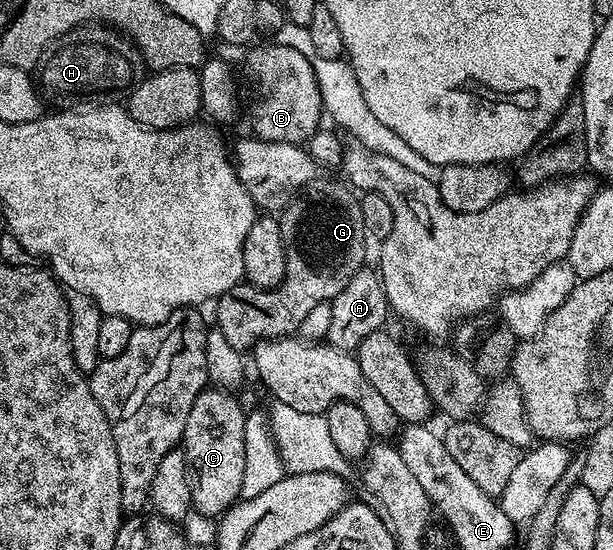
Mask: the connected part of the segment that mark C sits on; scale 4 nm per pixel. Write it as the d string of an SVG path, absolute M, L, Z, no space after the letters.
M204 389L189 409L189 421L185 421L181 447L187 457L191 505L208 517L226 512L243 493L247 415L231 395L227 389Z

